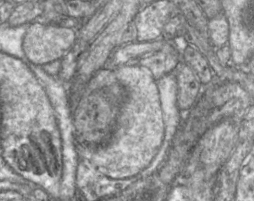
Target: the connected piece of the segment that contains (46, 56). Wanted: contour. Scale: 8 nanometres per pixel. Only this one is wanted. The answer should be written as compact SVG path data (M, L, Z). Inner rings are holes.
M32 22L23 39L23 51L36 65L61 60L78 40L77 30L55 24Z

